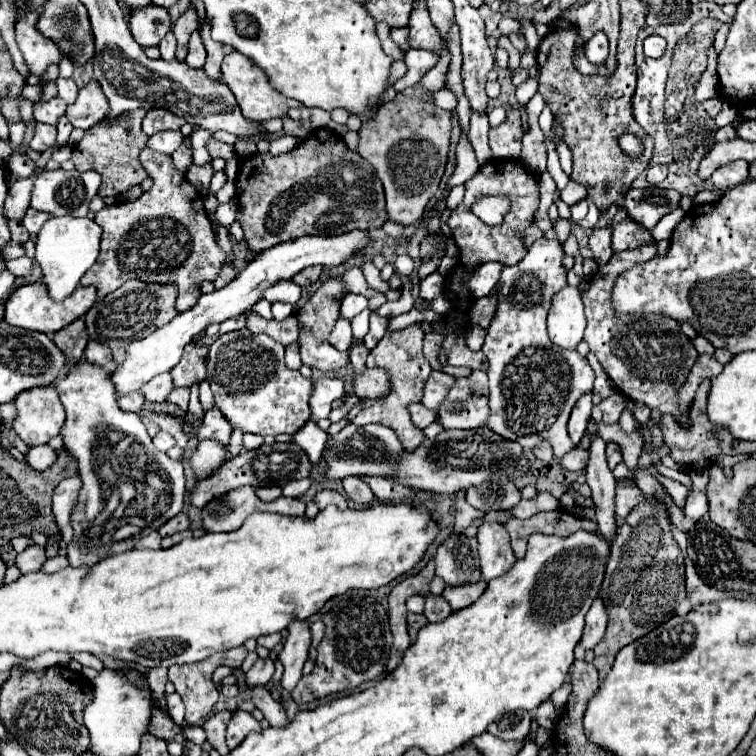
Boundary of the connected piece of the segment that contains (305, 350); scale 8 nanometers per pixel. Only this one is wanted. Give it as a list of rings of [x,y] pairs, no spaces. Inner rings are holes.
[[[300,331],[300,355],[304,365],[322,373],[336,373],[350,363],[350,351],[336,351],[326,341],[314,339],[308,331]]]

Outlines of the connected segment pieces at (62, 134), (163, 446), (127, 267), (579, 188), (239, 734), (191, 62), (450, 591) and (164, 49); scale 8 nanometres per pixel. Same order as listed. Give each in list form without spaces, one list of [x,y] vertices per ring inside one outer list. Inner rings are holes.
[[[62,115],[62,117],[58,119],[58,141],[56,141],[56,143],[66,145],[68,137],[70,137],[70,131],[72,131],[72,123]]]
[[[160,431],[160,433],[152,439],[152,443],[154,443],[156,449],[160,449],[160,451],[168,451],[170,447],[174,447],[174,439],[172,439],[168,433],[164,433],[164,431]]]
[[[142,149],[138,155],[142,167],[152,177],[154,185],[134,201],[114,203],[96,213],[96,223],[102,227],[102,243],[96,265],[80,279],[80,285],[96,287],[98,297],[112,293],[120,283],[128,279],[140,279],[144,283],[168,283],[178,287],[176,311],[188,311],[200,297],[200,283],[204,279],[214,281],[222,263],[224,251],[218,247],[208,213],[204,209],[204,197],[176,169],[172,155]]]
[[[568,183],[562,191],[560,191],[560,199],[568,205],[576,205],[580,203],[582,199],[586,197],[586,189],[584,185],[578,185],[578,183]]]
[[[236,711],[228,723],[228,731],[226,731],[226,743],[230,749],[238,747],[242,743],[242,739],[252,733],[252,731],[260,731],[260,723],[246,711]]]
[[[192,33],[190,37],[190,45],[188,45],[188,57],[186,57],[186,63],[188,67],[192,69],[202,69],[204,67],[204,61],[206,61],[206,49],[204,49],[204,43],[200,39],[200,33]]]
[[[476,581],[472,585],[456,585],[456,587],[446,587],[442,597],[452,605],[454,611],[468,607],[470,603],[474,603],[482,593],[484,593],[486,581]]]
[[[170,31],[162,41],[160,41],[160,53],[162,53],[162,59],[166,59],[166,61],[170,61],[170,59],[174,59],[174,51],[176,51],[176,37],[174,37],[174,33]]]

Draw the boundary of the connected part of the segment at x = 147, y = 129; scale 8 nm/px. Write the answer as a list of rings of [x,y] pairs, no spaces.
[[[152,109],[146,113],[144,121],[142,121],[142,129],[146,135],[154,135],[158,131],[166,131],[166,129],[180,129],[186,121],[182,117],[176,117],[174,113],[166,111],[166,109]]]

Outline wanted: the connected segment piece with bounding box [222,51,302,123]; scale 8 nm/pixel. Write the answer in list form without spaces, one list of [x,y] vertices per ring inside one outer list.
[[[234,51],[230,53],[224,63],[222,63],[222,77],[224,77],[224,83],[230,87],[230,91],[234,93],[238,105],[240,105],[240,111],[246,119],[254,119],[254,121],[268,121],[268,119],[274,119],[274,117],[282,117],[286,115],[290,109],[302,109],[302,105],[296,101],[296,99],[288,99],[284,97],[282,93],[278,93],[266,79],[264,71],[260,71],[248,57],[244,57],[242,53]]]

